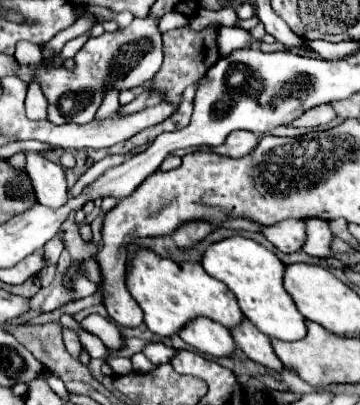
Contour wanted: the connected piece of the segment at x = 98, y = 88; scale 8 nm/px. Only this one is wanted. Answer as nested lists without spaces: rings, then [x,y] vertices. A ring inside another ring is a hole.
[[[134,17],[124,31],[90,37],[88,43],[74,57],[74,71],[66,71],[64,67],[48,69],[48,61],[44,59],[42,65],[36,69],[20,65],[18,77],[26,83],[38,79],[48,99],[48,119],[52,123],[88,123],[94,119],[94,113],[100,107],[106,85],[112,85],[116,89],[134,89],[142,87],[158,73],[162,65],[162,37],[156,25],[158,19]]]

